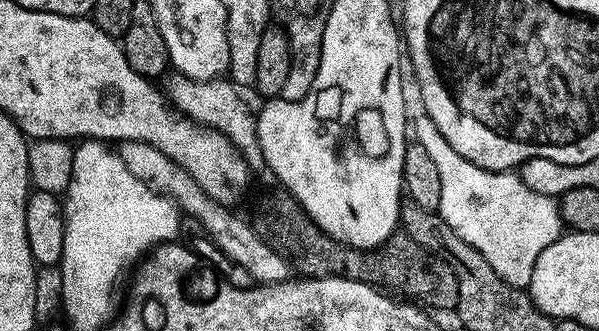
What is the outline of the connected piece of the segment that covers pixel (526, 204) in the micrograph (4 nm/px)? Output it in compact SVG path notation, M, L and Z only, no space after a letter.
M421 115L420 121L416 124L415 143L420 144L426 154L430 154L430 159L434 162L436 173L440 179L440 207L438 215L486 262L490 262L493 270L500 275L510 285L517 290L527 289L530 282L530 274L538 254L550 246L550 242L557 240L562 234L562 221L560 218L560 205L551 196L534 194L526 182L522 182L515 171L491 172L485 168L479 168L470 163L466 158L462 158L434 126L434 122L428 116Z

